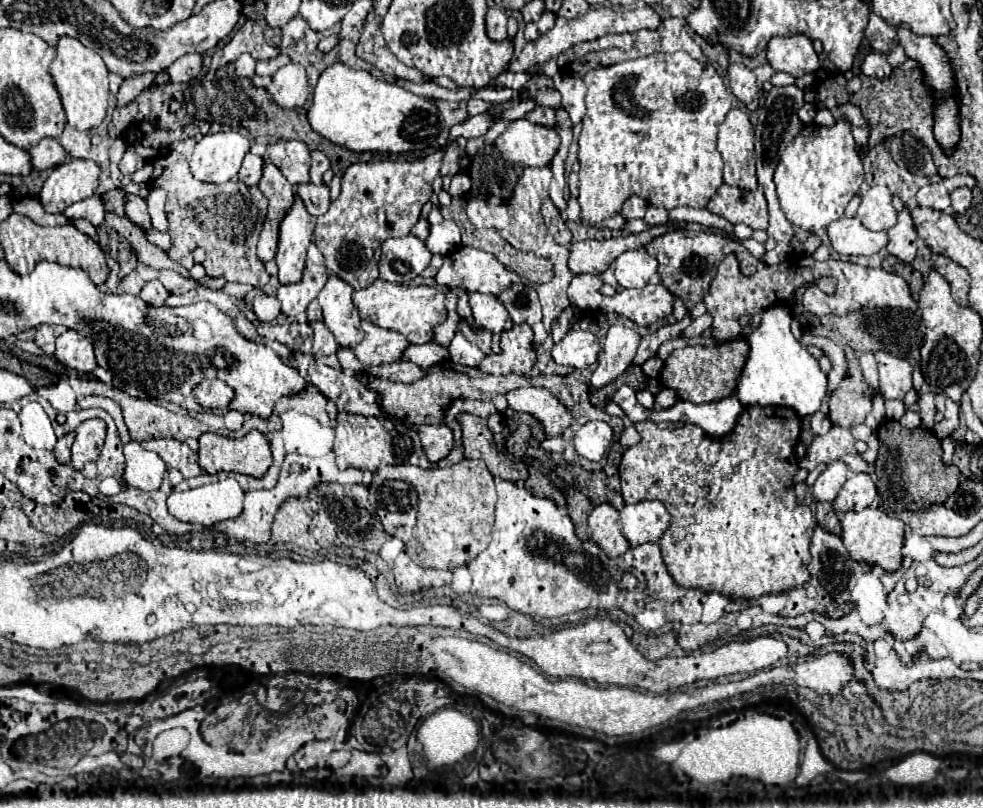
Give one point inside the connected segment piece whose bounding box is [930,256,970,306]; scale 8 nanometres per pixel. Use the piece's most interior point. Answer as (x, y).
(957, 277)

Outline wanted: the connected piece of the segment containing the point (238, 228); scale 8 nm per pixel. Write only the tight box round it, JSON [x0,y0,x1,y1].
[152,150,270,298]

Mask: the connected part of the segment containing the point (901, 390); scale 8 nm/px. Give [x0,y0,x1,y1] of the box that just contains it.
[876,352,912,400]

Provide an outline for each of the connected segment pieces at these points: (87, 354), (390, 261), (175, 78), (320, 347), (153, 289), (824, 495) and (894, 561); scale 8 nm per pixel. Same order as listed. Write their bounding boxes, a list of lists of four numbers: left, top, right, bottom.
[[56,330,96,374],[380,234,432,284],[168,54,202,82],[312,322,338,358],[140,280,170,306],[812,460,848,502],[840,508,904,572]]

